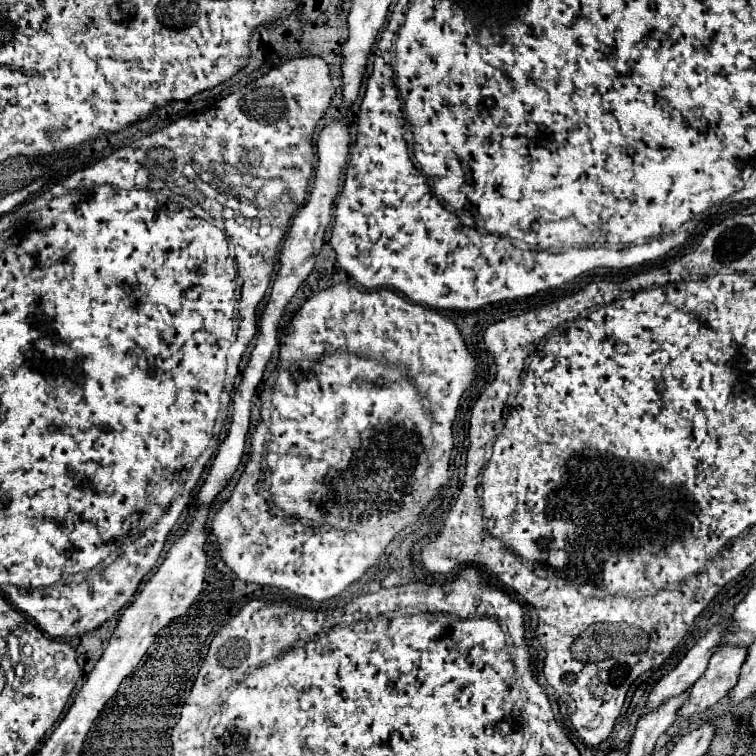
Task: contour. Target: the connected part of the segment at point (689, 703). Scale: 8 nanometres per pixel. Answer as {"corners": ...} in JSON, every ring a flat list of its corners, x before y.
{"corners":[[724,643,722,647,718,647,704,675,690,687,690,697,686,699,684,707,680,707,678,715,702,713,722,697,726,697,728,691,738,683,746,653,748,649,740,645]]}

